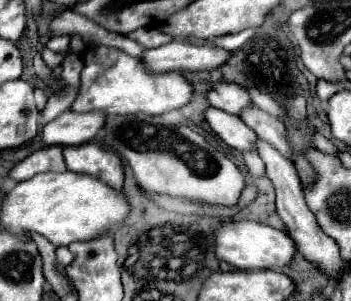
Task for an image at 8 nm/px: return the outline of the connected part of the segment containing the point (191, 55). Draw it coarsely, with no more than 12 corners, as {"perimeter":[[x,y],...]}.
{"perimeter":[[171,41],[141,59],[151,73],[205,71],[233,53]]}

